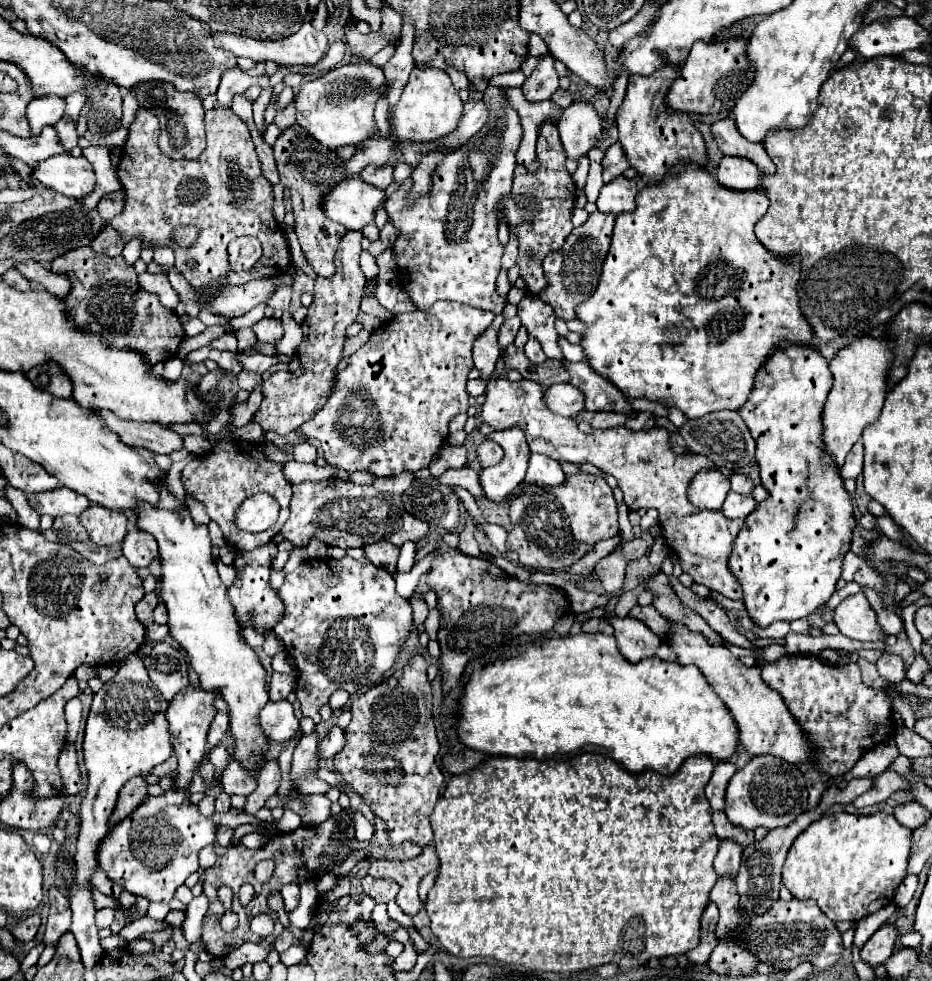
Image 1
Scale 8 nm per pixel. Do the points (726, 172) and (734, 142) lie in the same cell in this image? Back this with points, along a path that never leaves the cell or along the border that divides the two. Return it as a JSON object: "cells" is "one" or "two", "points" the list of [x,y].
{"cells":"two","points":[[725,155],[735,156],[739,159],[746,159],[749,160],[751,163],[754,163],[755,167],[758,167],[758,170],[760,171],[762,178]]}

